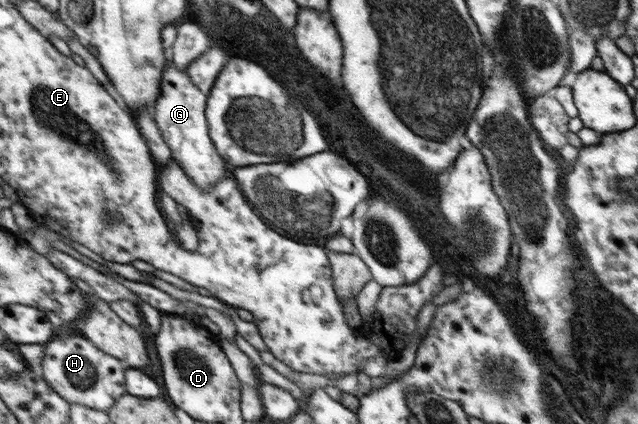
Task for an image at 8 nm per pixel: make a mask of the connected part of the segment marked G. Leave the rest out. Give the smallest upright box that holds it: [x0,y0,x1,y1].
[154,61,229,189]

